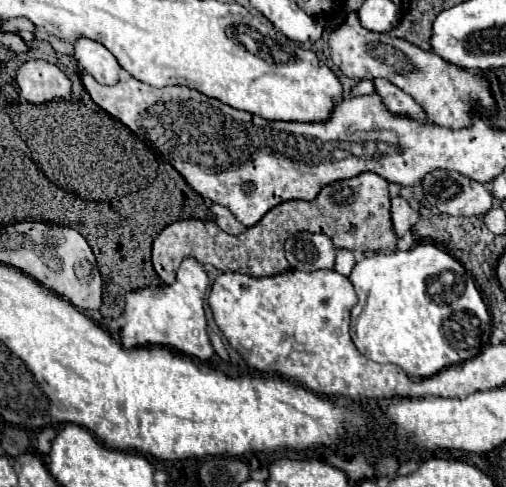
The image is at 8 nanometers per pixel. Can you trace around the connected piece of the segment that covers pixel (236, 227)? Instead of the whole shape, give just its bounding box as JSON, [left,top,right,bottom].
[210,205,246,235]

